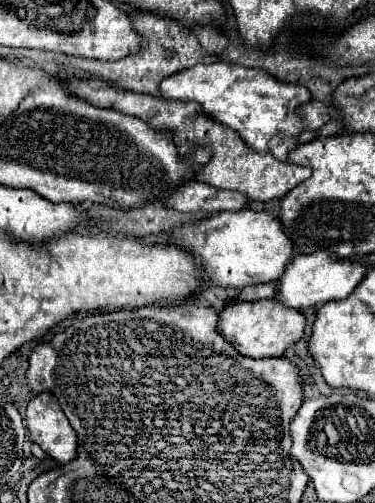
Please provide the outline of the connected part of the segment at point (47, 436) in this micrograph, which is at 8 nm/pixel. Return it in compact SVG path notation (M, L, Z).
M40 392L28 402L26 424L32 442L38 444L48 456L60 464L66 464L74 458L76 432L50 392Z

